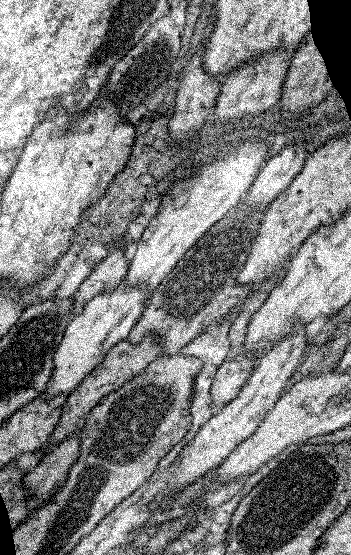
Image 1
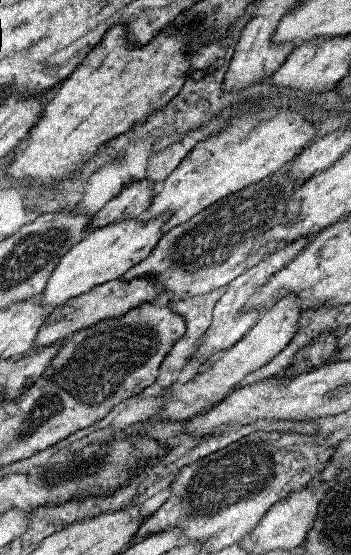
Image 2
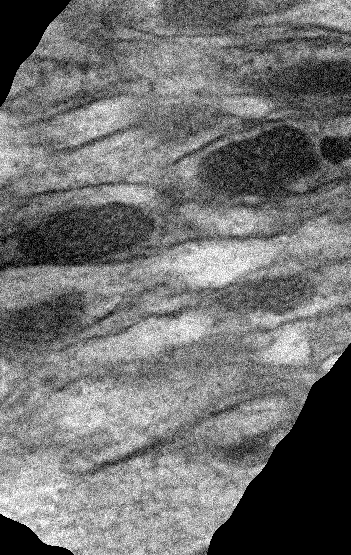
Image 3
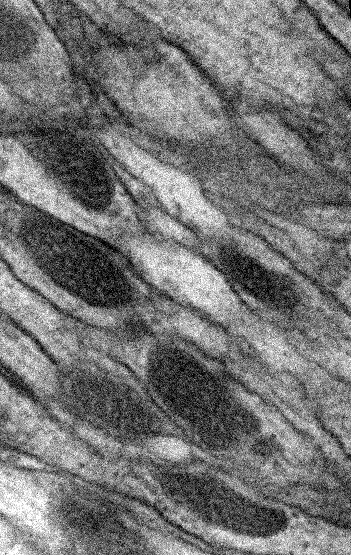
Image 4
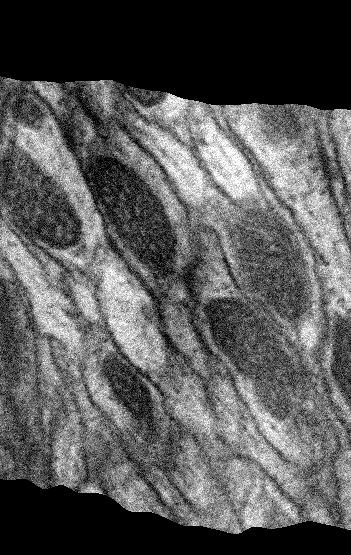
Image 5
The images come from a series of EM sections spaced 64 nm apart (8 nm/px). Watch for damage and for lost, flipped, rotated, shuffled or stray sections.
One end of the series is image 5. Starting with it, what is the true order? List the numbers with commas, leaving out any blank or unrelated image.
5, 4, 3, 2, 1

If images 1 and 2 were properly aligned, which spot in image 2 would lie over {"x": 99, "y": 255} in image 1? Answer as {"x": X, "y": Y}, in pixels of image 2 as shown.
{"x": 113, "y": 193}

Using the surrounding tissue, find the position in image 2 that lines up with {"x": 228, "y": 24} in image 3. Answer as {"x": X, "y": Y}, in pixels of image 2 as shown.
{"x": 200, "y": 471}

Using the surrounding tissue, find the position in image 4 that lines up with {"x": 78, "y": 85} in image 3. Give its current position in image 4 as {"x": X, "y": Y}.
{"x": 7, "y": 395}

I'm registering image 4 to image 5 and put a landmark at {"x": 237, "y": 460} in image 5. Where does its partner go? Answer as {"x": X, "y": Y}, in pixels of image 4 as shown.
{"x": 307, "y": 388}

